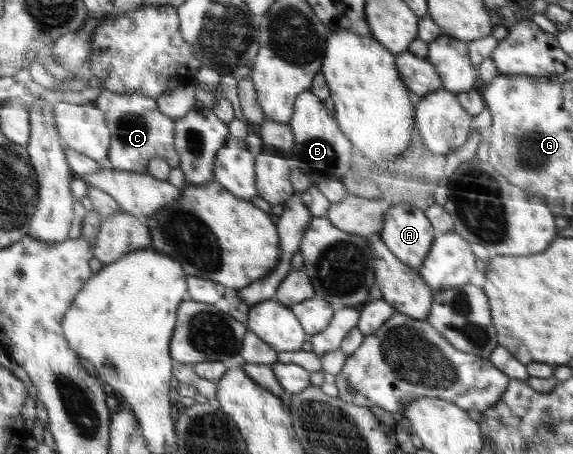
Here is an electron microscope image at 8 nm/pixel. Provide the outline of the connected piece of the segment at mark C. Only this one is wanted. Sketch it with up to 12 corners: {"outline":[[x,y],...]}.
{"outline":[[102,88],[111,169],[173,168],[176,121],[153,98]]}

